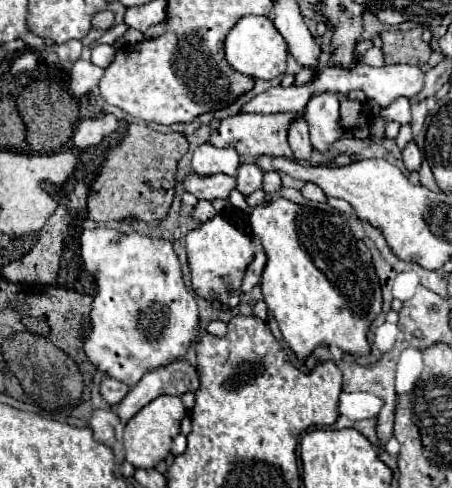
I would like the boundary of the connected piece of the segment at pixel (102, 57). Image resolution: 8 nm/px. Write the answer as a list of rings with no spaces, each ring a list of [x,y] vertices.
[[[96,45],[92,49],[92,63],[98,67],[108,67],[116,57],[116,49],[112,45]]]

